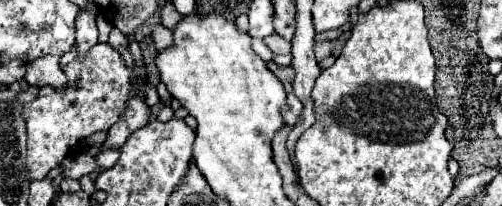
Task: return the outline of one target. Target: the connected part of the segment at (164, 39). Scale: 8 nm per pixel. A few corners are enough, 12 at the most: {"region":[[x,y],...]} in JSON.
{"region":[[154,26],[152,38],[158,52],[172,46],[172,32]]}

